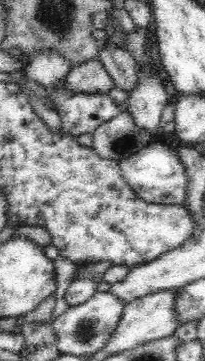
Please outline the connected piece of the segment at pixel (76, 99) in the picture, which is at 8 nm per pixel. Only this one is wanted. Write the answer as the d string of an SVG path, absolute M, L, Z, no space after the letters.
M64 78L56 81L47 91L53 110L60 116L61 128L74 137L93 134L100 125L119 113L116 102L108 93L70 93Z

